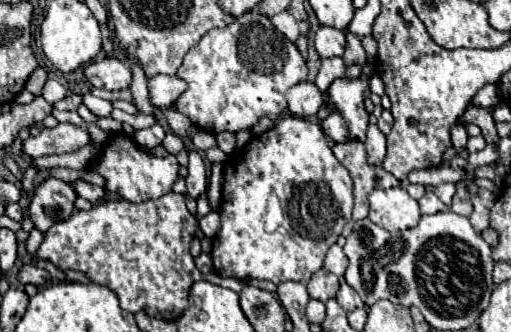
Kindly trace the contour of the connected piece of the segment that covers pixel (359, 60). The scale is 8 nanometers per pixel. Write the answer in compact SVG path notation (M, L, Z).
M347 32L347 48L345 48L345 54L343 54L343 62L345 62L345 66L365 64L367 62L363 46L361 46L361 40L357 36L349 34L349 32Z

